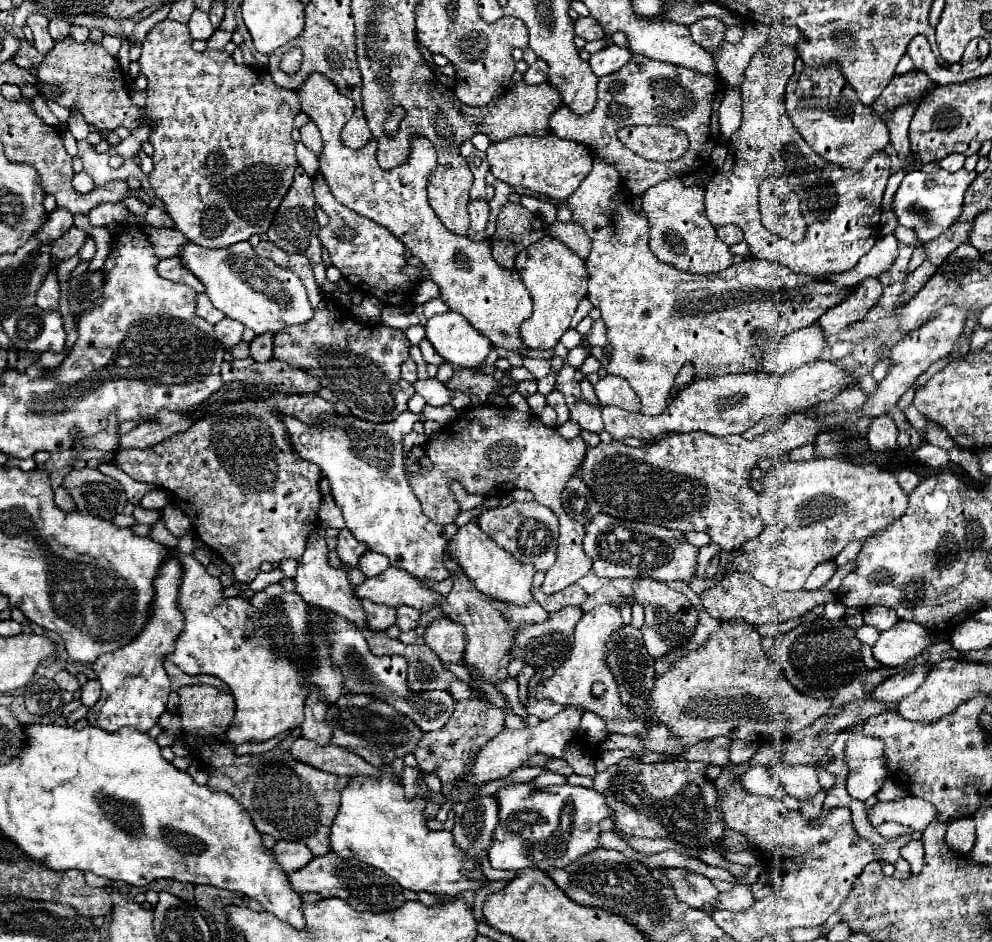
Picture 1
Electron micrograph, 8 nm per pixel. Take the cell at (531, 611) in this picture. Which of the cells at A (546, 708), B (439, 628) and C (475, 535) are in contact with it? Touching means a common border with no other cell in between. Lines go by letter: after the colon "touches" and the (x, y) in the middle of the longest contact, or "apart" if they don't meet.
A: apart
B: touches (460, 627)
C: touches (490, 596)

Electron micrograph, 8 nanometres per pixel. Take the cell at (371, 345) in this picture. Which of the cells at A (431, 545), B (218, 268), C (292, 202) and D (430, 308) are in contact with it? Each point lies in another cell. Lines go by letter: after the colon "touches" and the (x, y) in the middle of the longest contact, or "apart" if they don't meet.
A: touches (378, 422)
B: touches (301, 282)
C: touches (298, 253)
D: apart

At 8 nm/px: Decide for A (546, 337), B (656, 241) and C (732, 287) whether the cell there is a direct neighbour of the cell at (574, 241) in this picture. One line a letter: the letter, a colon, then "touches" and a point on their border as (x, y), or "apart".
A: touches (566, 245)
B: apart
C: touches (587, 236)

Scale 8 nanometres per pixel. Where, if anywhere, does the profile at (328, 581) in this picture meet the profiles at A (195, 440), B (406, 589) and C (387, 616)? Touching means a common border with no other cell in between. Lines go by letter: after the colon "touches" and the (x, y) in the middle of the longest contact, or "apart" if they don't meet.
A: touches (306, 542)
B: touches (355, 594)
C: touches (364, 615)

